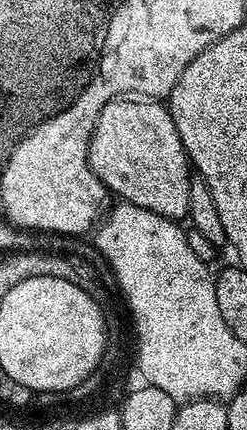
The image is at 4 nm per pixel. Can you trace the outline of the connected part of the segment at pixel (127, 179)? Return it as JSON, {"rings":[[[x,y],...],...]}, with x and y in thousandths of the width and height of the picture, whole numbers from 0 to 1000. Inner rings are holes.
{"rings":[[[555,226],[445,235],[397,267],[364,323],[360,381],[478,465],[611,486],[611,495],[704,514],[761,502],[773,381],[664,237],[575,235]]]}

